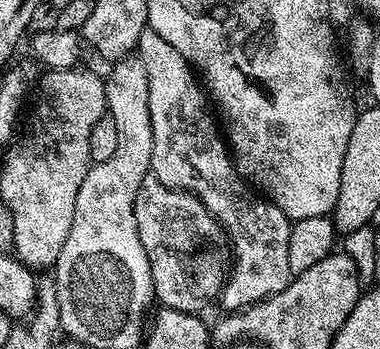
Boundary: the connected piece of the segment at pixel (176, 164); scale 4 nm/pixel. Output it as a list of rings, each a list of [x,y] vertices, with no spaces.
[[[146,28],[135,53],[142,64],[146,64],[146,80],[150,80],[150,128],[154,132],[150,173],[166,184],[166,188],[195,194],[226,231],[234,261],[220,291],[219,305],[224,305],[225,311],[235,312],[255,306],[272,294],[281,294],[294,277],[286,260],[292,222],[282,208],[263,197],[244,190],[228,190],[230,150],[222,137],[209,95],[182,52],[170,48],[158,32]]]

